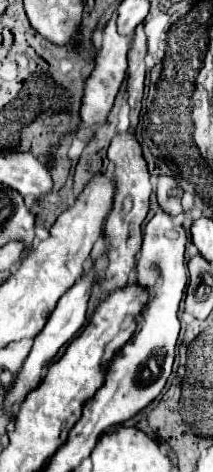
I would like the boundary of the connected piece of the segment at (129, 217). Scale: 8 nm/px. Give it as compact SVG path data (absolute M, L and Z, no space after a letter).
M122 132L112 138L108 148L108 158L114 166L114 180L116 180L116 196L114 208L106 220L106 232L110 236L110 250L108 250L108 264L102 272L102 298L108 296L112 290L122 288L128 284L130 272L136 266L136 252L142 244L142 222L148 214L148 200L150 200L150 174L146 160L142 156L142 146L138 144L134 132Z

